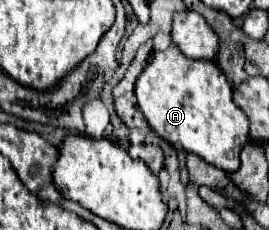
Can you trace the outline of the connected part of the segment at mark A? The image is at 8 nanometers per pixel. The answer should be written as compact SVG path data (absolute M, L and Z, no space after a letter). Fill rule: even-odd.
M169 46L163 52L153 52L151 62L141 72L135 82L137 106L147 118L149 126L167 142L183 146L185 152L197 154L205 162L211 162L219 170L233 174L239 170L239 152L249 142L249 120L247 114L233 102L231 98L231 84L227 82L225 74L217 68L211 60L189 60L185 58L175 46Z

